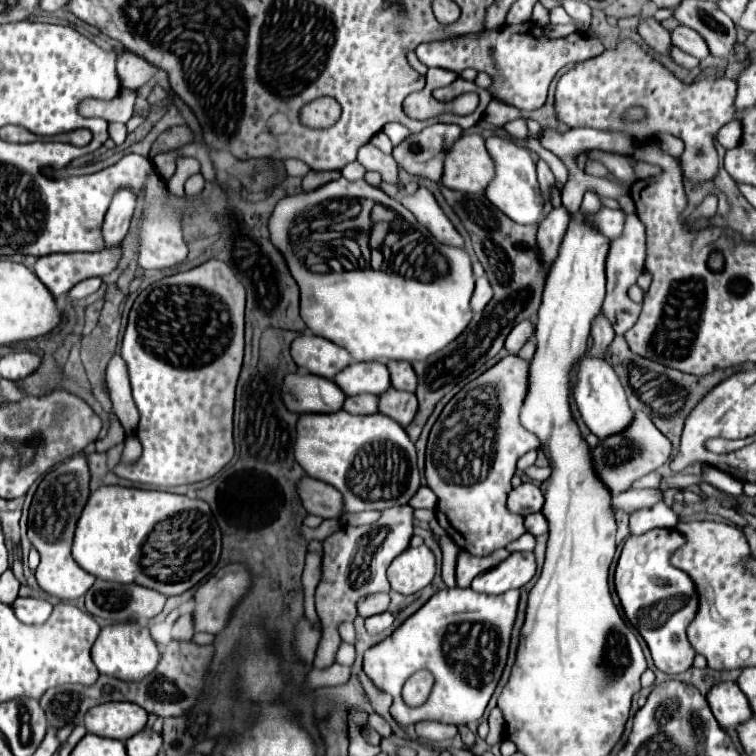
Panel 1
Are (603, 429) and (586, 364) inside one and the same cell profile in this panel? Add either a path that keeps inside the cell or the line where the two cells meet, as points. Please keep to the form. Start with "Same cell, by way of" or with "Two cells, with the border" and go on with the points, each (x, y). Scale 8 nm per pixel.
Same cell, by way of (602, 420), (597, 375)

